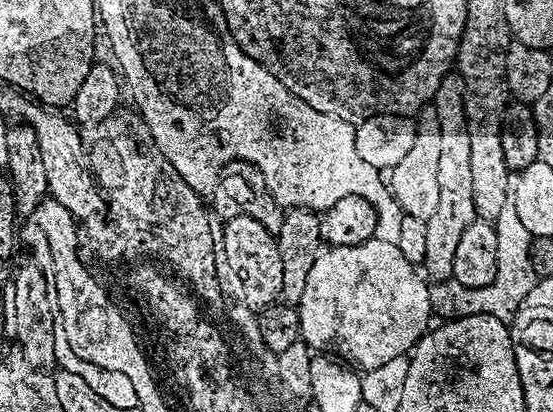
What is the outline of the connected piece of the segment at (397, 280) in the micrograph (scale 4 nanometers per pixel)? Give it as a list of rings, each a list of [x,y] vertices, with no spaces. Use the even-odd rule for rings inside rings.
[[[373,237],[357,246],[332,246],[325,249],[317,257],[314,268],[310,268],[306,292],[302,292],[298,303],[302,341],[313,351],[339,356],[355,364],[361,371],[373,370],[387,364],[389,360],[405,357],[428,333],[428,321],[434,317],[429,283],[422,274],[420,279],[419,273],[421,271],[413,262],[402,256],[395,242],[383,242]]]

